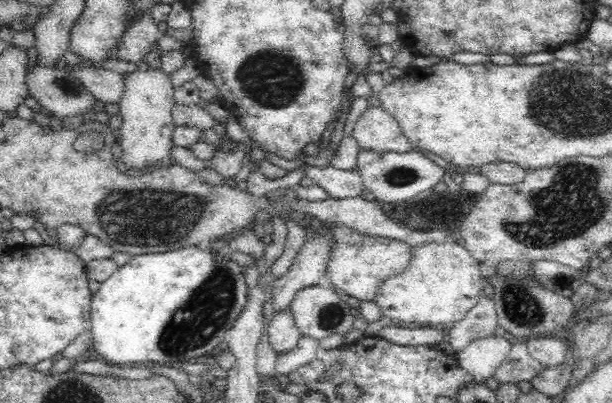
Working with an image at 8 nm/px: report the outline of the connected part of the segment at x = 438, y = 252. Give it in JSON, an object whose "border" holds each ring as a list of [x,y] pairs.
{"border":[[[423,241],[422,243],[409,246],[409,259],[407,266],[395,274],[388,275],[381,280],[371,298],[380,308],[382,316],[394,318],[406,324],[423,324],[442,327],[448,322],[462,320],[482,297],[483,286],[480,277],[479,261],[466,250],[462,243],[456,241]]]}

